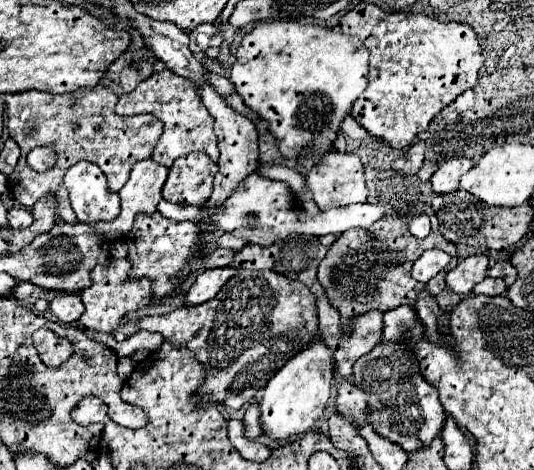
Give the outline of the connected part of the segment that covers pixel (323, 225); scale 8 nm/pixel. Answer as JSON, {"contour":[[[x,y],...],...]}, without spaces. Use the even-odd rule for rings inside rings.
{"contour":[[[251,173],[249,177],[243,179],[243,183],[239,183],[235,187],[235,191],[231,193],[231,197],[227,197],[227,203],[217,205],[217,207],[209,207],[209,205],[201,205],[201,207],[191,207],[191,205],[175,205],[169,203],[165,199],[161,199],[161,203],[157,205],[157,211],[163,217],[175,219],[175,221],[187,221],[187,219],[195,219],[201,223],[209,223],[213,227],[217,227],[219,231],[231,233],[235,237],[241,237],[245,243],[255,243],[255,245],[273,245],[281,239],[285,239],[291,233],[303,233],[303,235],[341,235],[347,229],[353,227],[369,227],[371,223],[375,223],[377,219],[391,215],[391,213],[403,213],[407,211],[409,205],[403,207],[381,207],[381,205],[371,205],[371,203],[357,203],[357,205],[347,205],[347,207],[335,207],[335,209],[321,209],[317,215],[309,215],[307,211],[303,211],[303,207],[297,203],[295,193],[291,193],[289,185],[283,181],[273,181],[267,177],[261,177],[259,173]]]}

